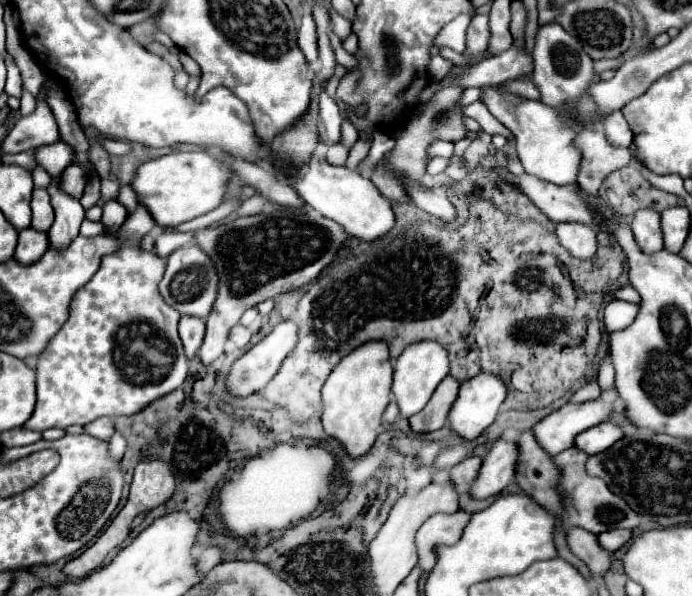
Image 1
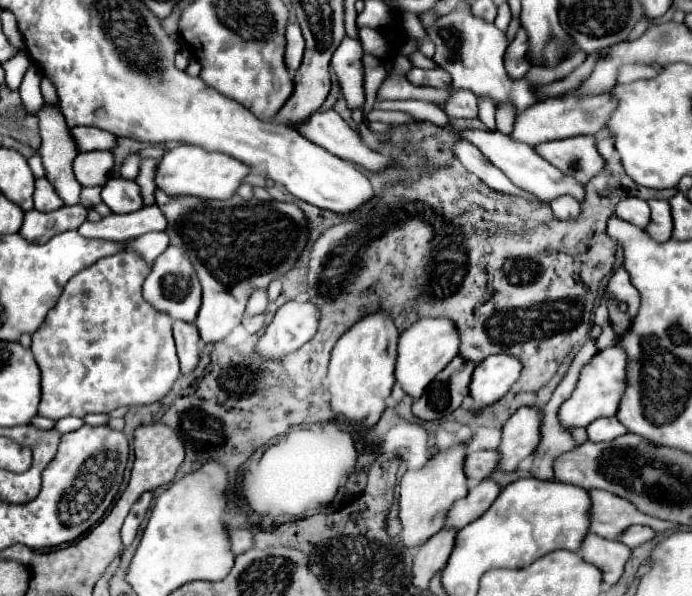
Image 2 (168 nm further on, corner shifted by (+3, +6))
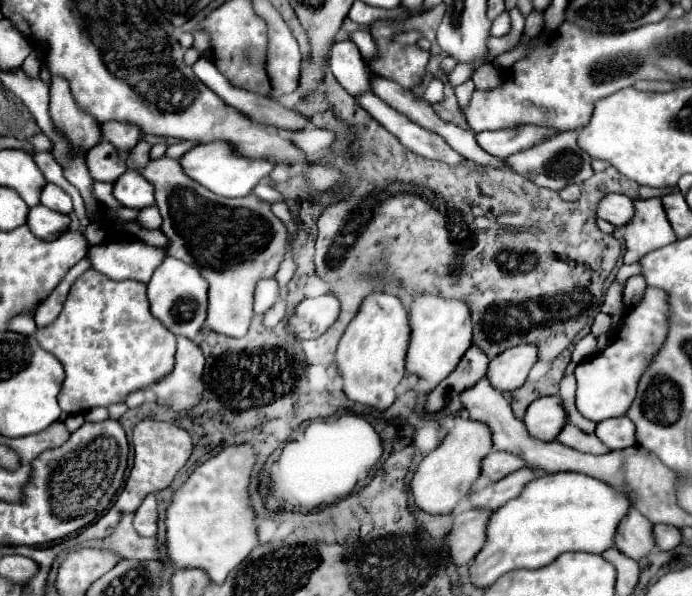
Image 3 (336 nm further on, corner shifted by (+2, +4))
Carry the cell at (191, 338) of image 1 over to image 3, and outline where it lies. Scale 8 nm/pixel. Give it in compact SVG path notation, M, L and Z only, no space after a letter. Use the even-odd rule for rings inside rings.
M177 336L177 354L173 372L153 384L153 394L159 404L167 404L177 412L183 412L201 400L203 392L203 374L205 358L201 356L201 348L193 340L185 340L185 336Z

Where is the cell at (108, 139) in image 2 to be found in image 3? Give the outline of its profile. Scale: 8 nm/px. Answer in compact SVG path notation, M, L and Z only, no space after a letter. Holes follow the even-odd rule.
M105 122L101 124L101 136L111 142L119 154L129 152L141 138L139 128L133 124L123 124L123 122Z

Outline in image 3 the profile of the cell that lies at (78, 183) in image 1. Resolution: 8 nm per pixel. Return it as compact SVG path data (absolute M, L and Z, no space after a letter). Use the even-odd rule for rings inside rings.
M101 140L87 152L85 164L91 178L97 182L115 182L127 170L125 158L107 140Z

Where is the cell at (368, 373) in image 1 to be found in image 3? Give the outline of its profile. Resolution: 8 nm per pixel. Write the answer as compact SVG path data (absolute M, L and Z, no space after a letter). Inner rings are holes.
M371 294L365 298L359 314L351 320L345 334L341 336L335 356L335 366L343 378L343 392L349 400L379 412L393 404L395 388L405 374L409 334L409 316L397 296Z

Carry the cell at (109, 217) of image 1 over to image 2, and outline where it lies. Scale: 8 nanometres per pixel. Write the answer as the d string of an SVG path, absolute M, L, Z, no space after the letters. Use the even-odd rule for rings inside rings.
M122 176L110 178L102 186L102 200L116 214L136 212L136 210L140 210L144 206L140 186L134 180L126 180Z

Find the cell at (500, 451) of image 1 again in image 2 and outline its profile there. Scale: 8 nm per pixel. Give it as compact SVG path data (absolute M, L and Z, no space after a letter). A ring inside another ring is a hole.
M524 406L502 428L500 442L500 468L512 472L518 468L518 462L530 456L540 442L540 408Z

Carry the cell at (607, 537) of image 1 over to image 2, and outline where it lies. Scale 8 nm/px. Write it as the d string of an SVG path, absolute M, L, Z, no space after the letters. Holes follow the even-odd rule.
M632 526L624 532L624 538L620 538L620 542L624 542L630 548L636 548L636 546L642 546L642 544L650 542L656 534L658 532L652 530L650 526Z

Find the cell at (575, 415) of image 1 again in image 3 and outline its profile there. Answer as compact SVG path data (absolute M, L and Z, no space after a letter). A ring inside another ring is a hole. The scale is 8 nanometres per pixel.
M647 288L643 300L625 314L623 328L613 336L611 344L595 354L591 360L583 360L575 368L577 378L577 410L591 422L601 422L615 416L625 416L631 402L635 400L637 382L641 372L645 372L649 360L661 348L667 334L669 306L665 292L657 288Z

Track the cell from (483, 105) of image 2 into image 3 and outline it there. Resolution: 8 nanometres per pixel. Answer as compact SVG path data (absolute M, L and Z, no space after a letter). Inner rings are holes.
M483 64L483 68L477 70L477 74L473 74L471 80L475 82L475 88L483 92L491 92L503 84L503 76L493 64Z

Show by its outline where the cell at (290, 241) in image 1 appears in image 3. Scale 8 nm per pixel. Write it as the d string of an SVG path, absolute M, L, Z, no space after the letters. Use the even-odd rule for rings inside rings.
M159 158L149 160L143 168L141 176L145 176L155 186L155 204L163 216L161 232L169 238L167 256L179 258L187 264L195 264L201 276L209 282L209 306L207 306L207 320L205 326L213 332L223 332L225 336L245 336L251 316L253 316L253 290L255 284L267 276L275 276L279 264L287 252L287 226L271 212L269 202L259 200L255 194L245 198L221 198L201 184L187 178L179 166L179 160L173 158Z

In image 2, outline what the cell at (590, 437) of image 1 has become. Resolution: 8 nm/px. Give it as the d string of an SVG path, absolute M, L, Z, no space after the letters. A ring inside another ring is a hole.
M600 418L594 420L588 426L588 440L592 442L610 442L618 436L624 436L628 430L624 428L624 424L620 424L618 418Z

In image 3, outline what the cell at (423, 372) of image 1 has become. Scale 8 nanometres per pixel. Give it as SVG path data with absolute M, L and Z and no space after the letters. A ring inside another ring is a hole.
M415 296L411 302L411 342L407 350L405 370L421 380L437 386L447 378L465 350L471 346L471 318L465 304L459 300L445 300L437 296Z

